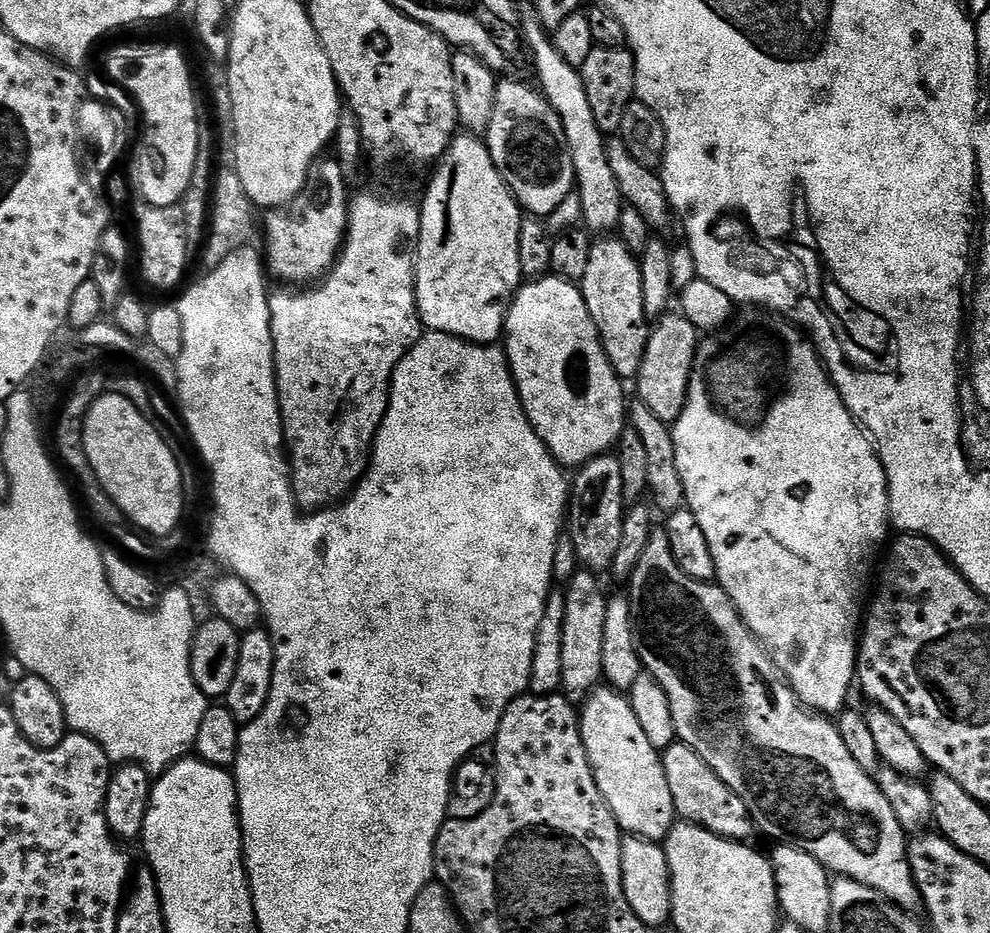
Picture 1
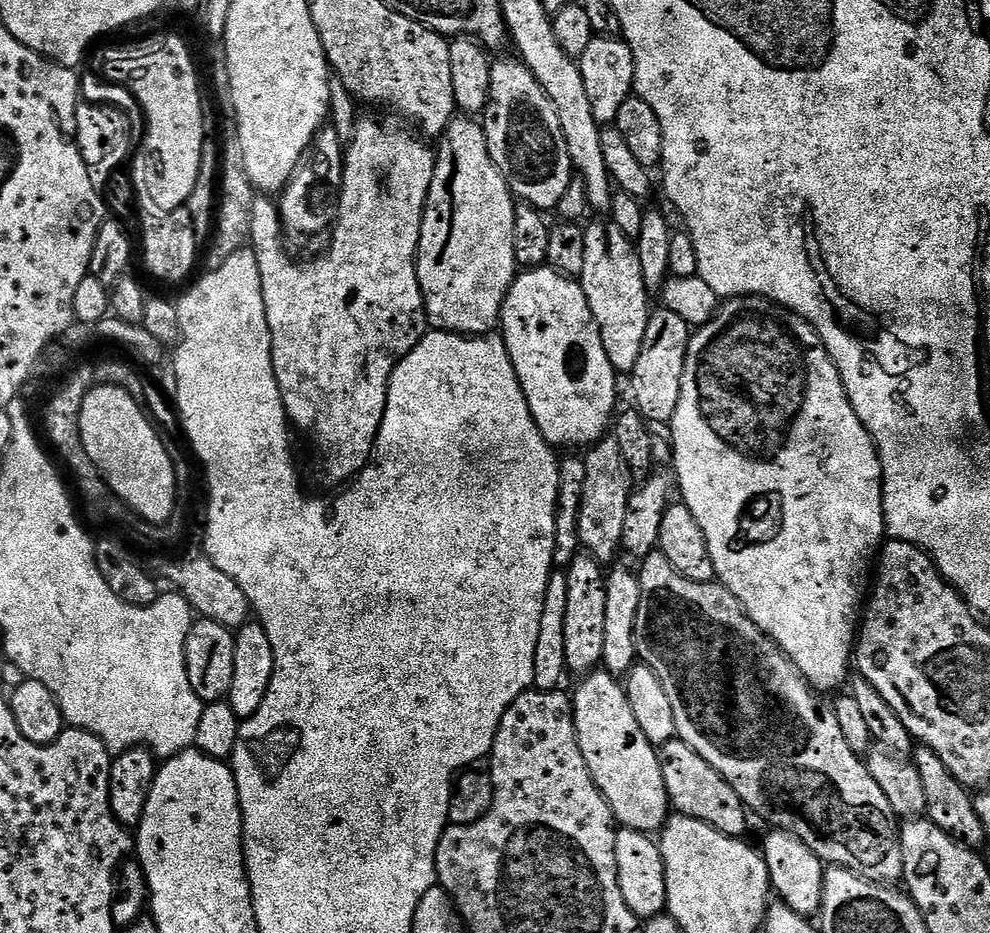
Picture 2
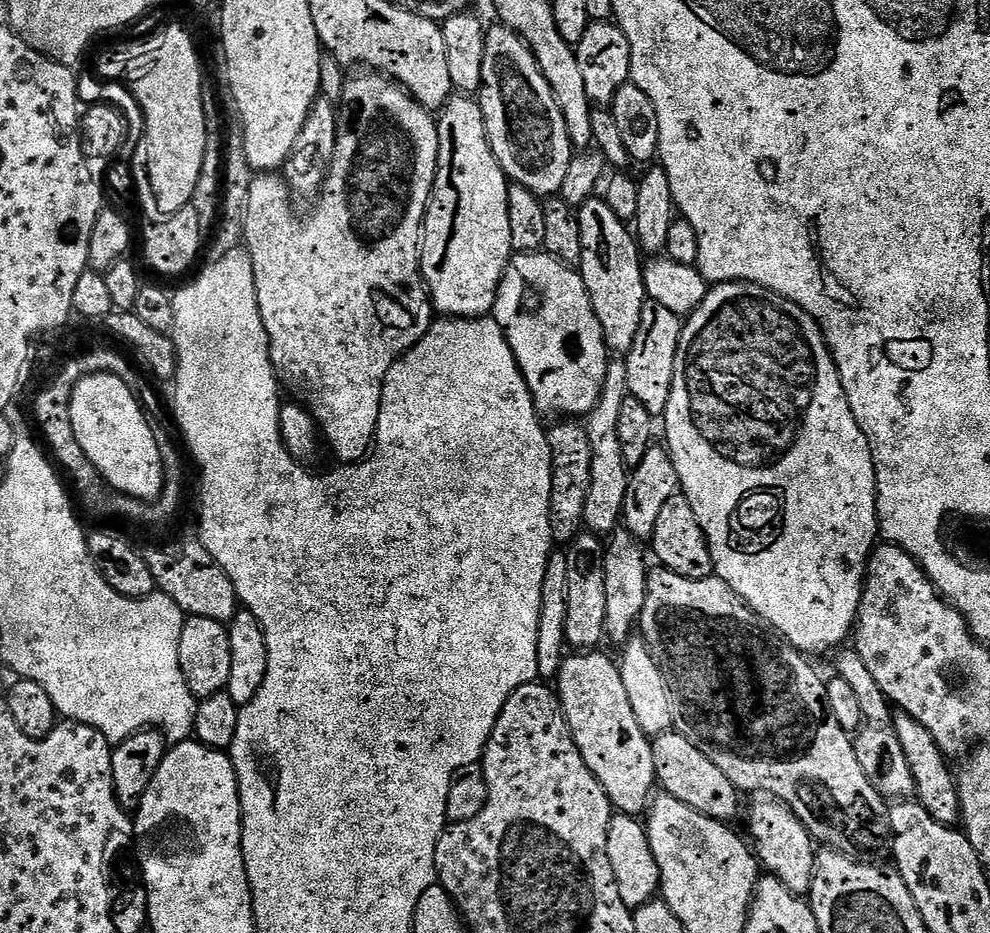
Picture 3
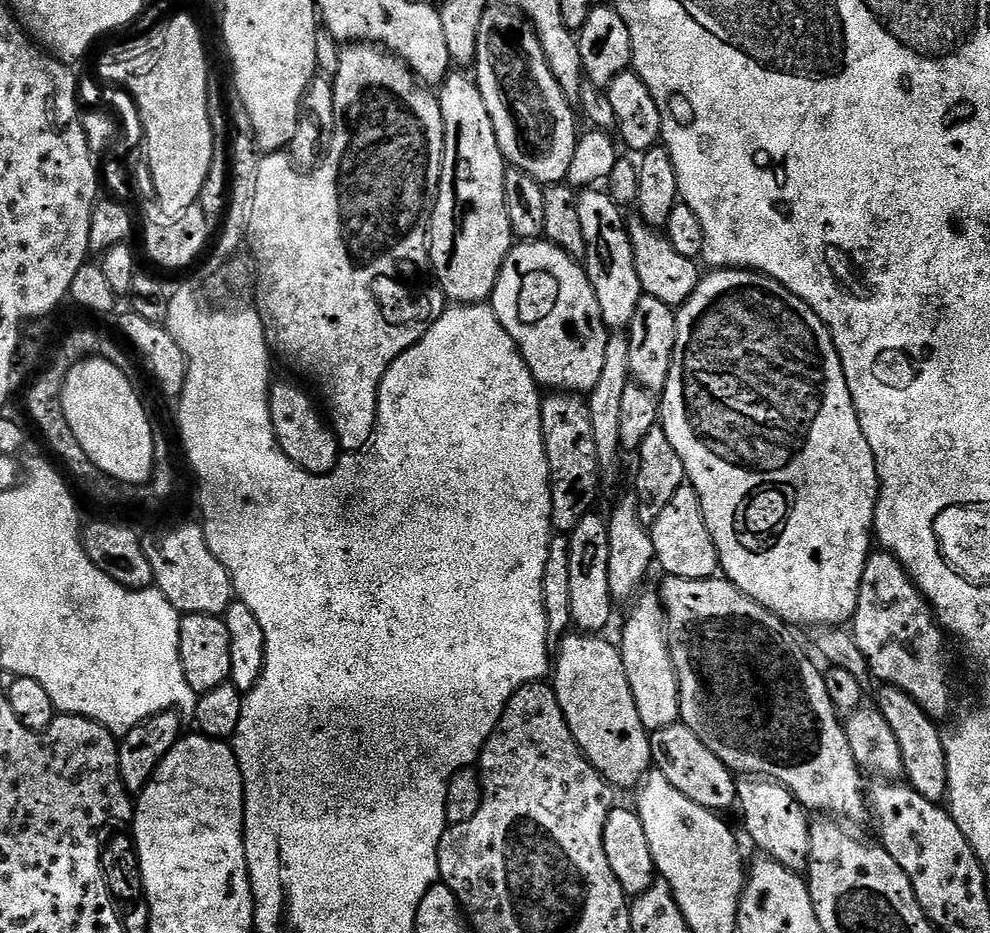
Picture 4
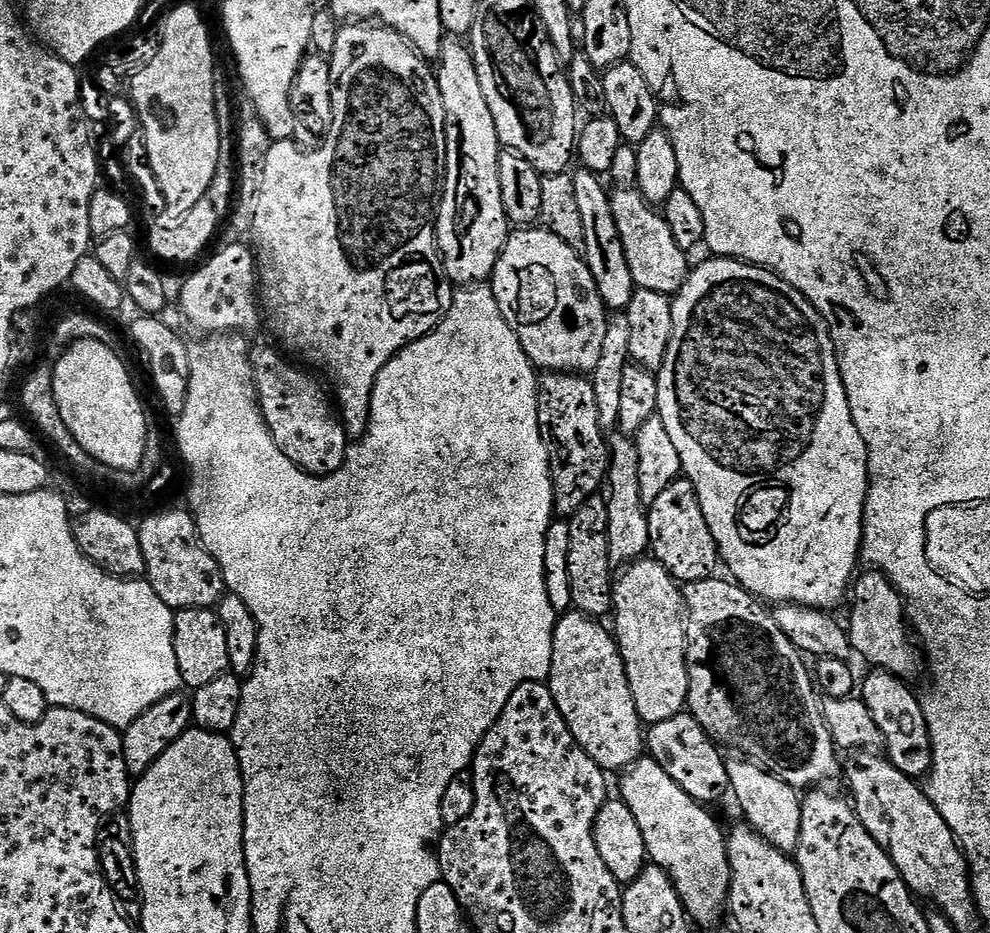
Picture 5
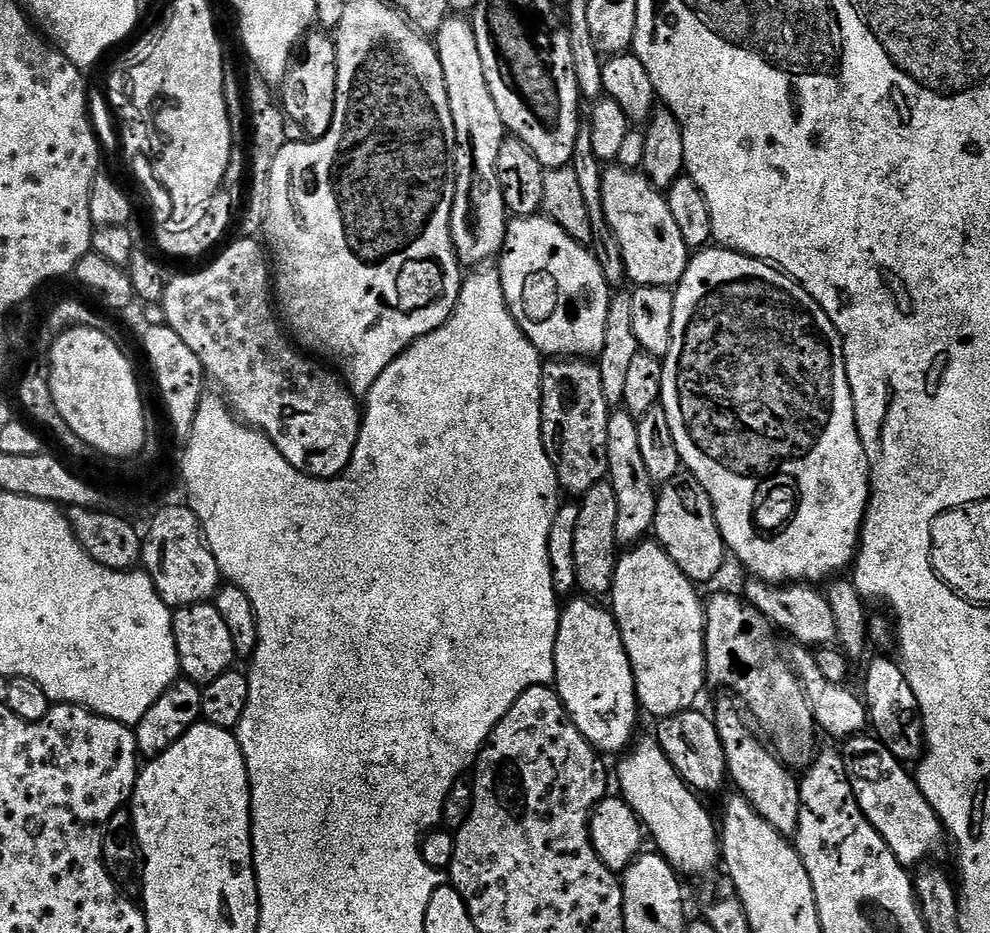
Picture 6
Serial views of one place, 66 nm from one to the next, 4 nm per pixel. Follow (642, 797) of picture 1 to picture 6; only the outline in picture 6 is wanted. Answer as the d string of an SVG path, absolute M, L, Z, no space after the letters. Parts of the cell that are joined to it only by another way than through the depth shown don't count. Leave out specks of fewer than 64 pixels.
M592 598L574 599L569 599L560 613L554 687L574 726L578 726L597 752L623 753L633 743L638 713L630 658L611 611Z

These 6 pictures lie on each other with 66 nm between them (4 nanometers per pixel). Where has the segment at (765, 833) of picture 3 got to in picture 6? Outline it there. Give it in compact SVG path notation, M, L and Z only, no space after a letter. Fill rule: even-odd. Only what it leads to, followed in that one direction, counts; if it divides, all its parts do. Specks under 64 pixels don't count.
M731 699L728 700L722 701L717 706L716 712L714 711L714 719L718 738L722 742L722 750L726 754L731 783L736 783L735 791L739 795L745 796L750 802L750 806L774 830L780 832L784 837L795 837L800 813L799 779L794 775L793 769L786 767L776 757L776 753L772 751L771 747L757 735L753 725L746 719L745 713ZM743 715L746 721L744 721ZM751 727L754 733L752 733Z

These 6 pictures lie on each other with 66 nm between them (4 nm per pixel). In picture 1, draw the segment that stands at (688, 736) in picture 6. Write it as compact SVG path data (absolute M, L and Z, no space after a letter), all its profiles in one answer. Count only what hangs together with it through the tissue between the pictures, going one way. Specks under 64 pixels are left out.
M682 743L671 744L663 749L662 759L666 770L666 783L670 786L670 798L674 798L677 817L689 824L710 830L714 835L737 842L747 841L754 832L752 816L746 810L746 802L706 766L706 762L690 746Z

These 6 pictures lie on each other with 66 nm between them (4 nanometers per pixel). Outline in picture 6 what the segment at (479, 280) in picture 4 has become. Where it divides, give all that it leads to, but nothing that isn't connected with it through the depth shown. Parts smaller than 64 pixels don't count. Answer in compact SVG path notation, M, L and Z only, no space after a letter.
M464 18L444 20L434 33L434 43L442 62L442 74L446 82L446 94L450 98L450 114L454 118L456 135L456 189L450 218L452 245L461 265L484 266L503 253L510 223L496 169L498 150L506 138L506 129L498 114L498 106L494 106L490 86L486 86L486 70L482 70L482 54L478 54L478 38L474 38L471 23Z

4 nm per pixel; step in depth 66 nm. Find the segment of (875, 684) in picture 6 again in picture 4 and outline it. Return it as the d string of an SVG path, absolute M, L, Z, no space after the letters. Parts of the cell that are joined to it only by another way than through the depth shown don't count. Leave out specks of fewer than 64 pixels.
M891 686L879 689L880 701L878 707L880 713L890 722L890 730L894 730L894 738L898 738L898 746L902 746L902 762L904 763L904 776L907 783L922 798L927 800L943 801L948 795L948 775L946 774L946 754L944 753L944 736L939 732L937 721L927 716L902 690Z

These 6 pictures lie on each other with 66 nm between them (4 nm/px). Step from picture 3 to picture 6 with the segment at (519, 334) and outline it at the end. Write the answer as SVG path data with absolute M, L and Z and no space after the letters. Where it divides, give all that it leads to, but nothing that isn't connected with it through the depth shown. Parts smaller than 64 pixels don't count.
M543 214L513 219L504 239L498 271L508 309L516 325L544 358L596 358L606 342L606 318L614 292L602 274L602 266L585 245L574 242L562 226Z

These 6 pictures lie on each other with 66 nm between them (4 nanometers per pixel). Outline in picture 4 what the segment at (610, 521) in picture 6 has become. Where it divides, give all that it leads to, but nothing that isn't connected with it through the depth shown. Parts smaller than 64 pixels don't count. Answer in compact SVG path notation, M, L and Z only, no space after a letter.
M593 510L574 526L568 536L570 550L570 614L572 624L584 634L600 634L612 620L614 601L610 594L610 534L607 519Z

